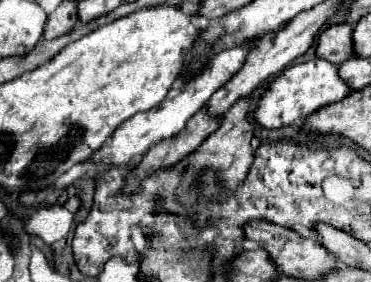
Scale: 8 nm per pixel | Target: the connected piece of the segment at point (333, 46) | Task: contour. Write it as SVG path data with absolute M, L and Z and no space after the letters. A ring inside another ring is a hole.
M351 24L329 26L319 36L317 56L319 58L325 58L325 60L331 60L333 64L341 64L341 62L353 58L355 52L353 52L351 32L353 32L353 26Z

